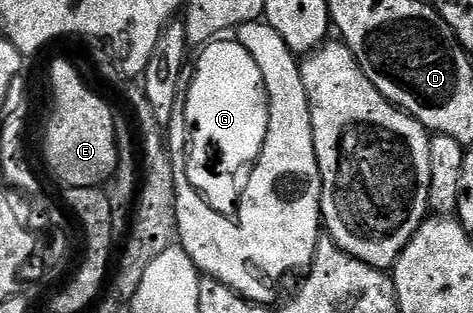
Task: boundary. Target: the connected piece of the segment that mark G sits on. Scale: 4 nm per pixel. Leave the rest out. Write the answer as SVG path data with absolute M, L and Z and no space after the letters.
M219 38L199 52L202 53L198 56L194 77L191 80L189 77L184 92L186 129L182 136L186 139L186 168L182 175L187 179L187 187L204 198L208 211L230 224L238 224L242 220L242 204L246 204L246 192L250 192L254 172L260 167L260 154L266 152L268 130L274 120L274 99L268 94L266 72L260 71L258 56L236 46L233 39Z

